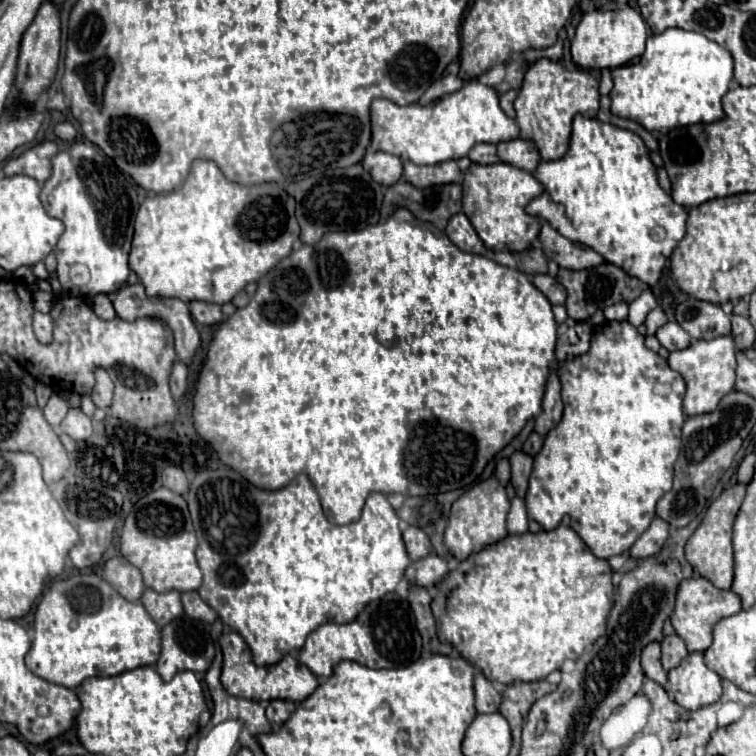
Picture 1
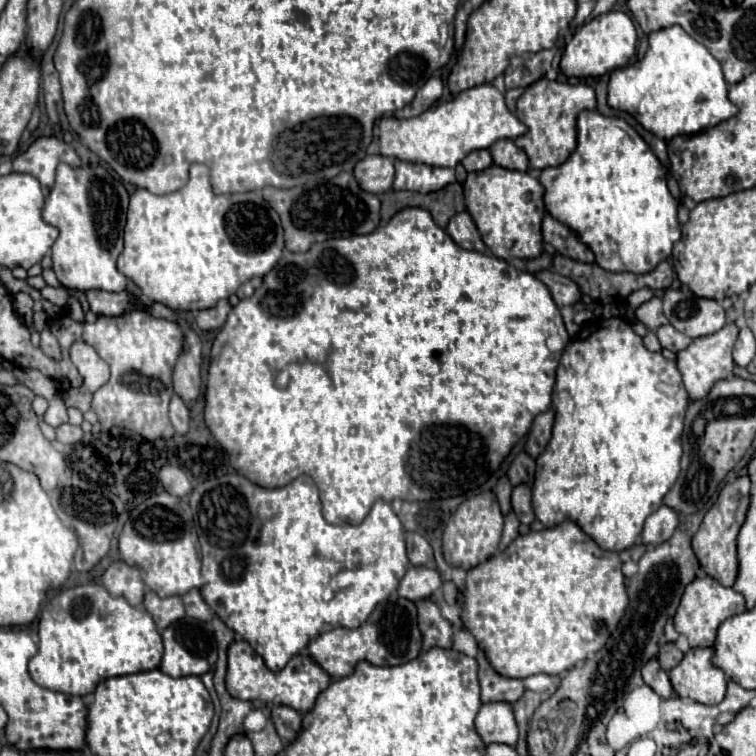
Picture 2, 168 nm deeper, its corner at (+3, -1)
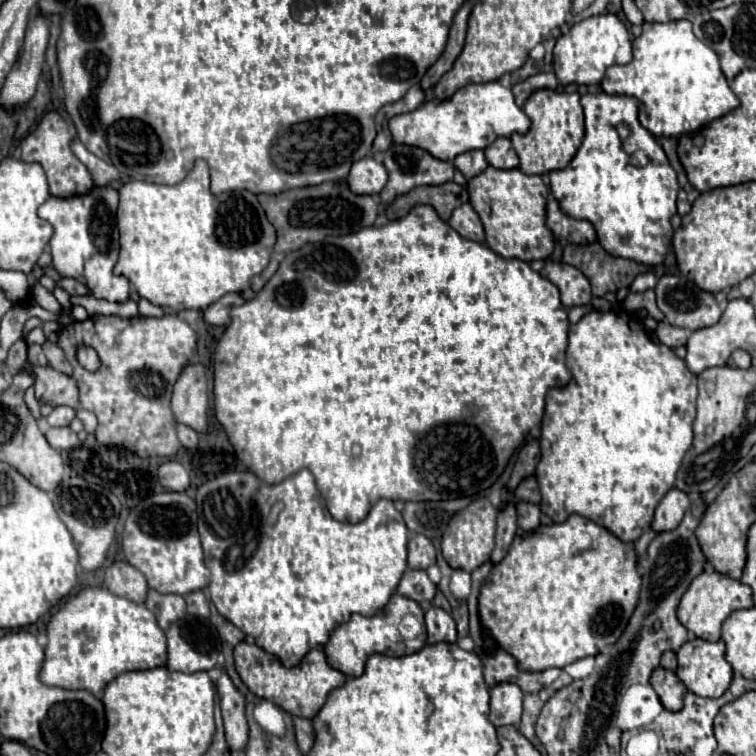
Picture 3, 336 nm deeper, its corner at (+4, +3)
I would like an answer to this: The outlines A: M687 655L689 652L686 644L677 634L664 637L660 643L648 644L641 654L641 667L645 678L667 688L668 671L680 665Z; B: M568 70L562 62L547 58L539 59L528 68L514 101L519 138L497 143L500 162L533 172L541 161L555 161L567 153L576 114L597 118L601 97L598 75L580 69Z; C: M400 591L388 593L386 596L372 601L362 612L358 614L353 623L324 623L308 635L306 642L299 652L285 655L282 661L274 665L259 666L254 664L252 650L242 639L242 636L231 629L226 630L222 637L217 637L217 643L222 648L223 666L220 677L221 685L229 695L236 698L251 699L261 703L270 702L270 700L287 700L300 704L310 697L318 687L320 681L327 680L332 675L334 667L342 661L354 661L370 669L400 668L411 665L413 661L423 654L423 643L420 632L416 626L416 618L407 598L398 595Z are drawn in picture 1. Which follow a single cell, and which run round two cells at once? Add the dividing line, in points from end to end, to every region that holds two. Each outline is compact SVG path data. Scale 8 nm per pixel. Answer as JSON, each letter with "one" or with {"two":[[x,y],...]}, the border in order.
{"A":{"two":[[659,643],[660,663],[667,672]]},"B":{"two":[[519,138],[530,139],[535,144],[541,160]]},"C":{"two":[[296,653],[296,657],[320,680]]}}

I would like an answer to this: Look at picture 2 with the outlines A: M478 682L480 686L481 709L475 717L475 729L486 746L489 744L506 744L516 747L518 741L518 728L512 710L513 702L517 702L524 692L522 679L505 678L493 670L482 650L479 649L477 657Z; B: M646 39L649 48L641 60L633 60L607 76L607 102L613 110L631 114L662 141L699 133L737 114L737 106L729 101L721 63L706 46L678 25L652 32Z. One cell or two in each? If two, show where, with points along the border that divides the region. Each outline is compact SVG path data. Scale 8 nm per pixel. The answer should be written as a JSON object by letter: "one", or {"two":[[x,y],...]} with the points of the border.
{"A":{"two":[[482,704],[492,701],[507,701],[511,705]]},"B":"one"}

